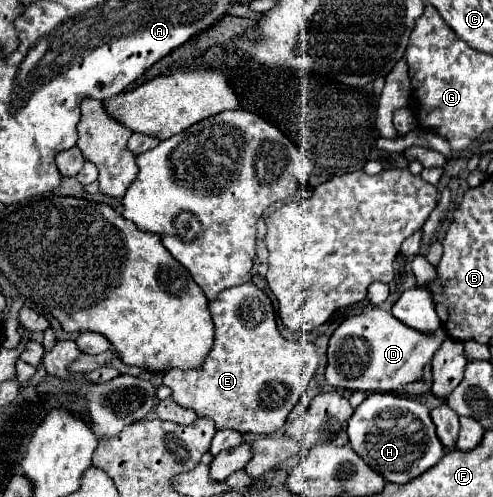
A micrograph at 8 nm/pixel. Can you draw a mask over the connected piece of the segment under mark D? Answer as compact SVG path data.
M380 307L364 309L348 317L332 333L328 343L326 381L334 387L352 391L398 391L422 377L424 367L432 363L434 353L446 339L448 333L442 327L436 333L420 333Z

